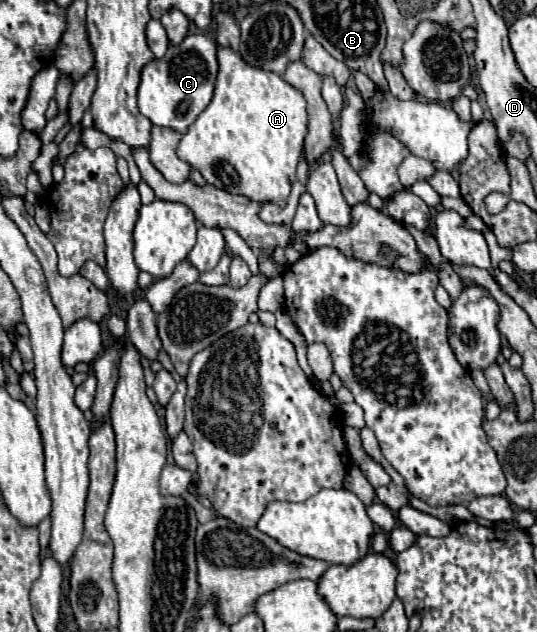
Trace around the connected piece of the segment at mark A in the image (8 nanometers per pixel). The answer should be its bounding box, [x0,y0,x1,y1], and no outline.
[176,46,308,206]

